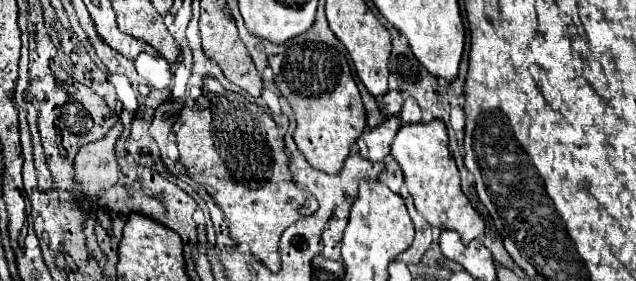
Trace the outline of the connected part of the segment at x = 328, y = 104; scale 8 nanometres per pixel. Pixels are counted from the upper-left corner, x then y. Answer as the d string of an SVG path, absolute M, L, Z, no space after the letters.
M297 37L285 53L269 55L269 65L277 89L293 109L297 121L293 139L297 149L305 155L311 167L337 175L351 151L351 145L365 129L365 109L351 77L347 57L325 43L303 43L301 37Z

